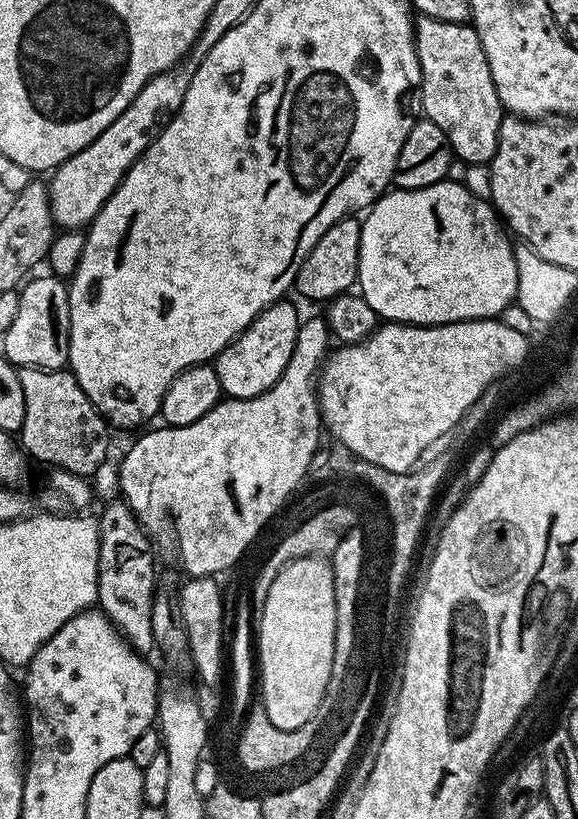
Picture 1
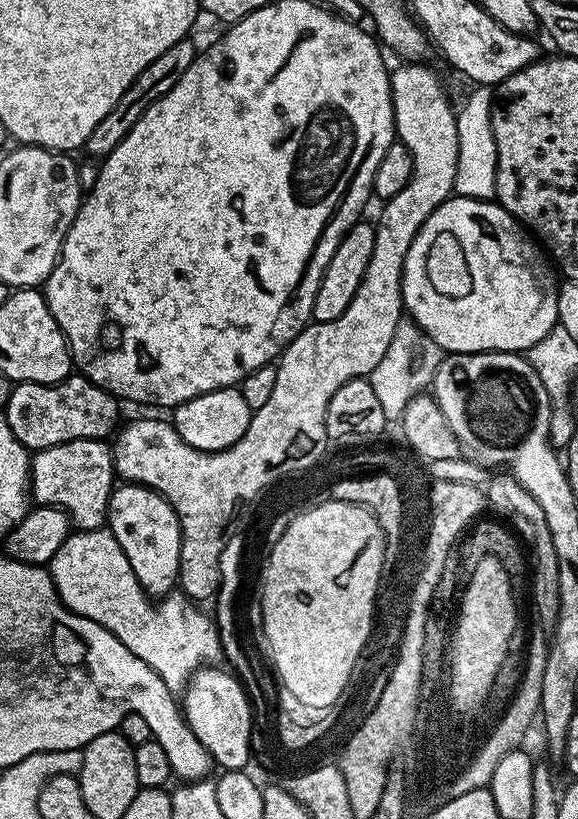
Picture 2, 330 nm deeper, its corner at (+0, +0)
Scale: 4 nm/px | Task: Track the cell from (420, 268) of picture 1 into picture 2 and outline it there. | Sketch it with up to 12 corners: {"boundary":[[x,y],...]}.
{"boundary":[[453,195],[404,310],[445,353],[524,354],[560,318],[545,249]]}

